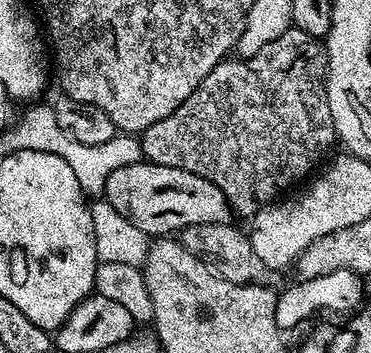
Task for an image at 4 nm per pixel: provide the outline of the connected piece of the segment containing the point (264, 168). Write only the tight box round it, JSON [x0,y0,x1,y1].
[139,27,338,219]

